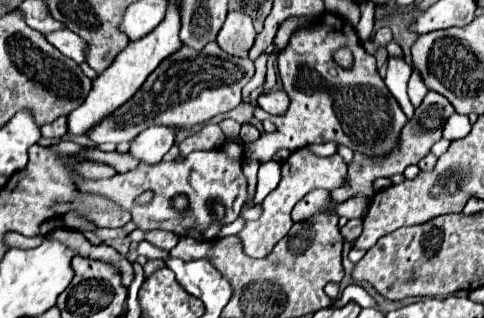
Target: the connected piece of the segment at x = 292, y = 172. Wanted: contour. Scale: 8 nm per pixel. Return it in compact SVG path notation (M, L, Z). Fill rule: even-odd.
M308 147L294 151L282 163L282 181L280 181L280 185L272 193L268 193L266 199L262 201L260 219L246 221L246 225L238 233L238 239L240 239L242 247L244 247L244 253L252 255L254 259L266 257L274 249L274 245L290 231L290 227L292 227L290 211L310 189L324 187L324 189L330 191L330 189L342 187L342 183L346 183L346 163L344 163L344 159L340 155L320 157L320 155L314 155Z

